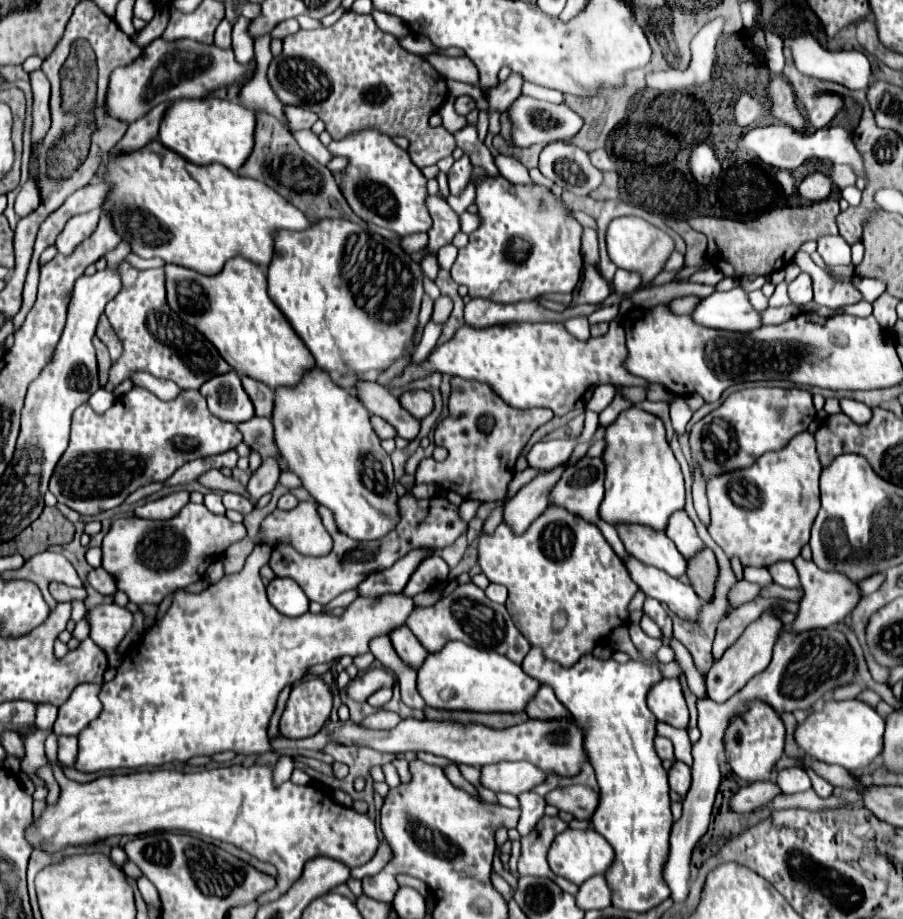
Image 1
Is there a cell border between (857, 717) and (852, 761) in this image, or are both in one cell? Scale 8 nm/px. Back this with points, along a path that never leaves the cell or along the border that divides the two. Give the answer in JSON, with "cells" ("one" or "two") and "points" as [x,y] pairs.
{"cells":"one","points":[[854,739]]}

